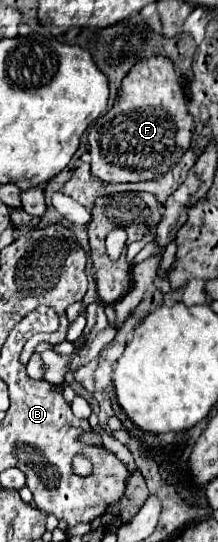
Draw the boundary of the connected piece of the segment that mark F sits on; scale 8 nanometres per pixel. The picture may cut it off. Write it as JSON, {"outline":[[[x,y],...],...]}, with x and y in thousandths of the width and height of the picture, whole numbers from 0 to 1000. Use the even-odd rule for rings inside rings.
{"outline":[[[656,107],[564,144],[518,199],[408,236],[417,317],[518,339],[729,328],[867,277],[885,240],[894,225],[784,107]]]}

